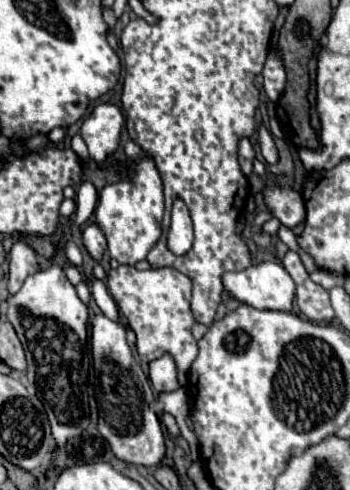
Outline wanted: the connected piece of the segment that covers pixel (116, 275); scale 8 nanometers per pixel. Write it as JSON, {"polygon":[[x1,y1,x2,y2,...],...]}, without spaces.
{"polygon":[[119,265,107,273,107,289,121,315,137,333,137,351,141,361,151,363,163,355,171,355,177,365,179,383,185,387,189,367,197,357,197,341,191,335,195,323,191,313,191,281,169,267,139,271,131,265]]}

